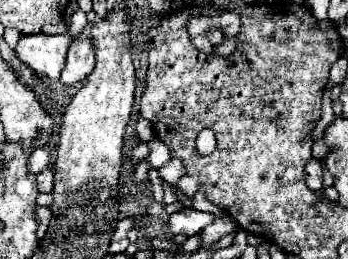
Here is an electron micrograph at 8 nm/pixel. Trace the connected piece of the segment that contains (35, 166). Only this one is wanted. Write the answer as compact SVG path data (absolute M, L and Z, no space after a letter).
M44 147L44 149L36 149L30 157L28 157L28 171L30 173L34 173L34 175L38 175L38 173L42 173L44 171L44 167L50 163L50 153L48 153L48 147Z

